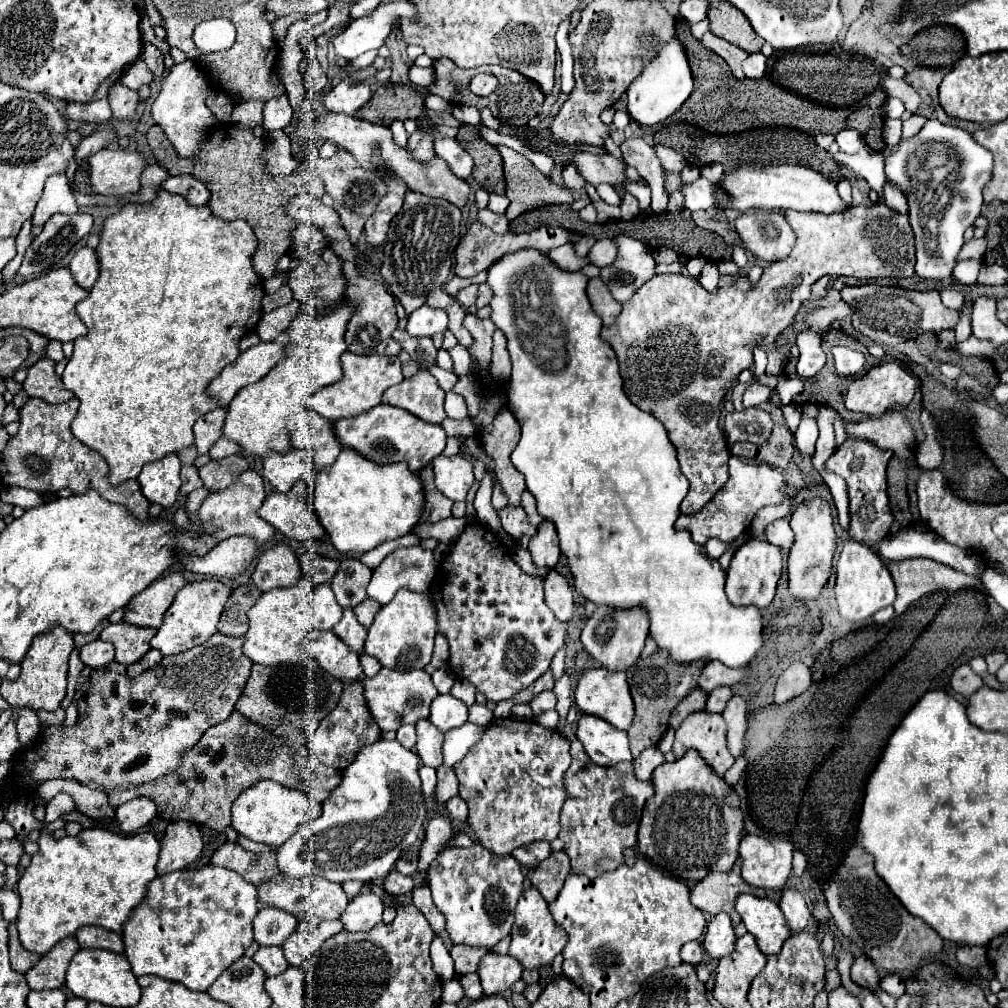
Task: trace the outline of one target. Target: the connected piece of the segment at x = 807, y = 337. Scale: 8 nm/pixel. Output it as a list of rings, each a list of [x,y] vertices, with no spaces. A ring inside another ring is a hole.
[[[803,330],[803,334],[797,336],[797,346],[801,350],[801,356],[797,362],[797,372],[799,372],[799,376],[809,378],[819,368],[823,368],[823,350],[819,346],[819,340],[809,330]]]

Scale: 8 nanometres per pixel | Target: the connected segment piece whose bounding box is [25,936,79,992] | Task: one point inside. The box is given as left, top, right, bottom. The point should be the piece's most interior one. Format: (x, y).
(49, 973)

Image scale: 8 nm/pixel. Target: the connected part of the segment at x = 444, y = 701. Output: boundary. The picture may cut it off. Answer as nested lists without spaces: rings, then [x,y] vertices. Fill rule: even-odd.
[[[439,694],[431,702],[429,722],[445,734],[467,722],[467,706],[461,700],[453,698],[451,694]]]

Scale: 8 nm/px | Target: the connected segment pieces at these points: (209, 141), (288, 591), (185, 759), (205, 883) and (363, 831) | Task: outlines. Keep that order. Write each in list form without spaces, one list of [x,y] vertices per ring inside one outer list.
[[[233,122],[219,124],[215,126],[209,136],[201,142],[201,148],[195,158],[183,158],[175,152],[175,146],[171,146],[171,140],[167,140],[167,134],[155,124],[147,132],[147,142],[157,158],[157,162],[171,174],[171,176],[181,176],[181,174],[191,174],[197,180],[205,182],[211,200],[209,208],[215,216],[223,220],[245,220],[251,224],[259,248],[253,256],[253,268],[261,278],[273,278],[277,274],[277,262],[281,256],[289,254],[291,250],[291,234],[299,226],[297,220],[291,220],[287,216],[287,200],[291,196],[299,194],[313,194],[317,198],[323,198],[325,188],[323,180],[319,174],[313,174],[313,168],[301,166],[289,176],[273,176],[267,172],[267,164],[263,160],[265,154],[265,138],[255,136],[251,128],[239,128]]]
[[[301,578],[297,586],[291,588],[275,588],[271,592],[261,594],[257,604],[249,610],[249,630],[245,634],[243,652],[245,656],[263,666],[277,666],[285,662],[299,662],[297,650],[311,628],[311,592],[313,584],[309,578]]]
[[[235,710],[225,722],[211,726],[201,740],[181,756],[175,772],[135,788],[115,788],[111,792],[105,790],[105,794],[113,808],[119,808],[131,798],[147,796],[157,804],[157,814],[167,822],[187,820],[223,830],[227,824],[231,824],[229,806],[233,804],[235,796],[251,788],[251,784],[257,784],[259,780],[273,780],[289,788],[299,788],[303,784],[301,772],[297,772],[293,766],[295,754],[297,750],[285,744],[283,738],[273,736]]]
[[[203,866],[197,870],[181,870],[165,876],[157,876],[147,888],[145,900],[133,912],[133,918],[123,926],[125,956],[131,962],[135,976],[161,976],[165,980],[181,982],[189,990],[205,992],[219,974],[229,968],[253,942],[251,922],[259,912],[259,902],[255,902],[255,886],[233,870],[219,866]]]
[[[377,740],[371,746],[365,746],[355,762],[343,770],[343,782],[335,788],[329,798],[323,802],[321,818],[301,826],[285,844],[277,848],[279,870],[289,878],[305,876],[323,876],[331,882],[347,880],[377,880],[385,878],[393,870],[393,864],[399,856],[411,848],[425,822],[425,798],[421,794],[421,778],[417,774],[419,756],[403,748],[397,740]]]

